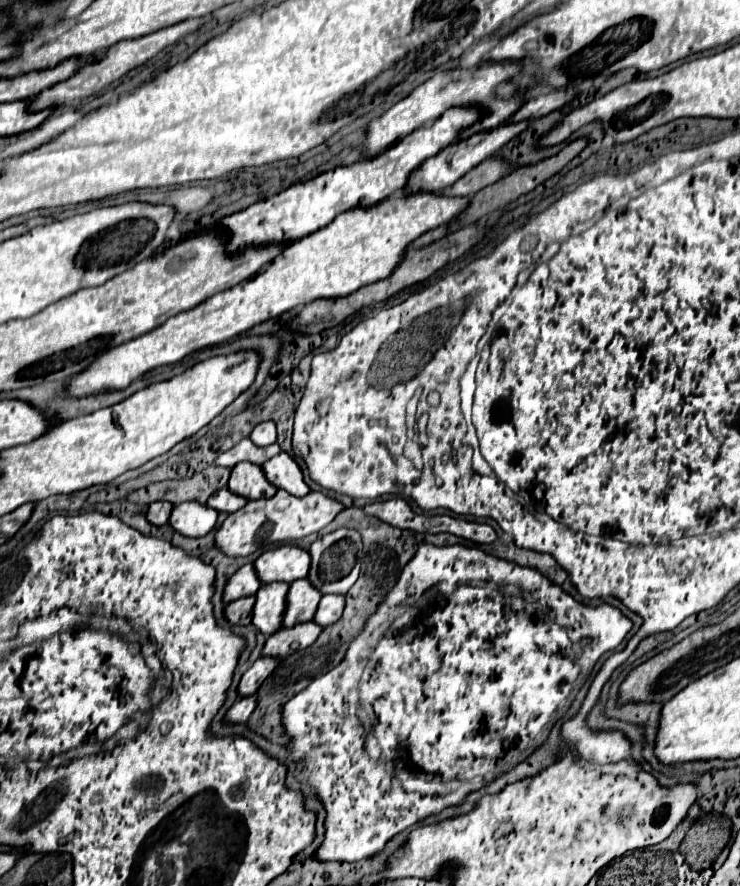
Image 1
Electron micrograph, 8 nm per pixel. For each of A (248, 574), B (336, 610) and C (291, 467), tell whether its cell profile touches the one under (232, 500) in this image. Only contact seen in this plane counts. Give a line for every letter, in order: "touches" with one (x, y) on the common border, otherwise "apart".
A: apart
B: apart
C: apart

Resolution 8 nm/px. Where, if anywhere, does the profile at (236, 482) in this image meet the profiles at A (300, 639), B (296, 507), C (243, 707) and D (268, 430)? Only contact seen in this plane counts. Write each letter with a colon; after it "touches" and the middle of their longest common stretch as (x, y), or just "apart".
A: apart
B: touches (258, 498)
C: apart
D: apart

